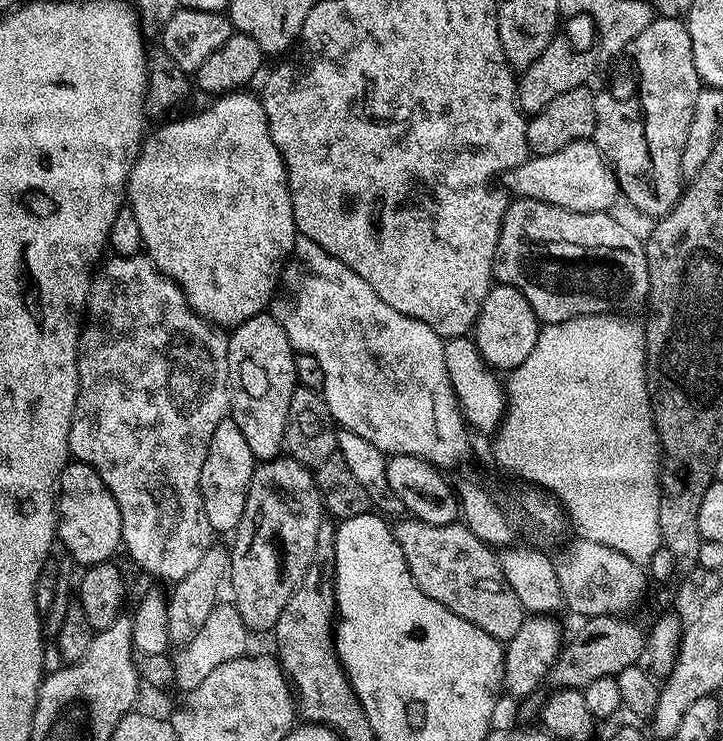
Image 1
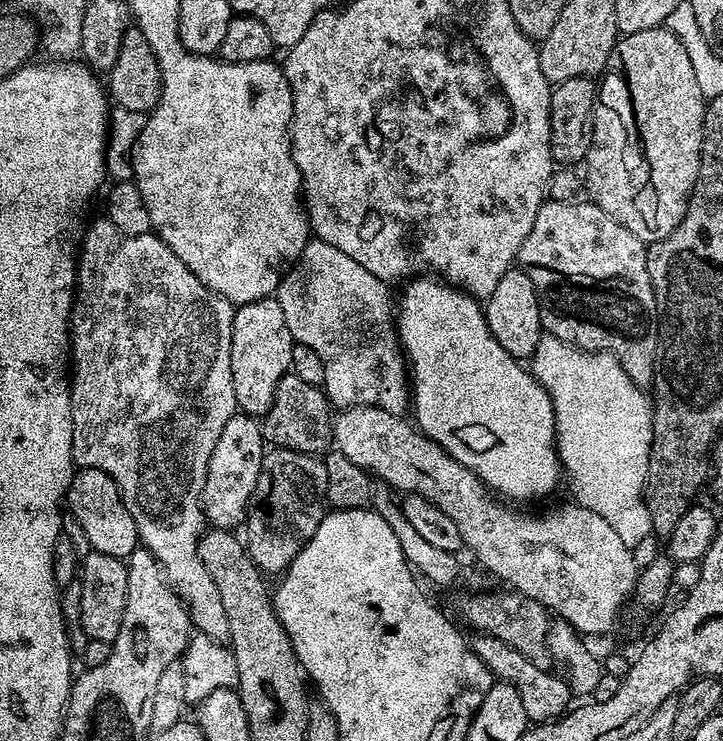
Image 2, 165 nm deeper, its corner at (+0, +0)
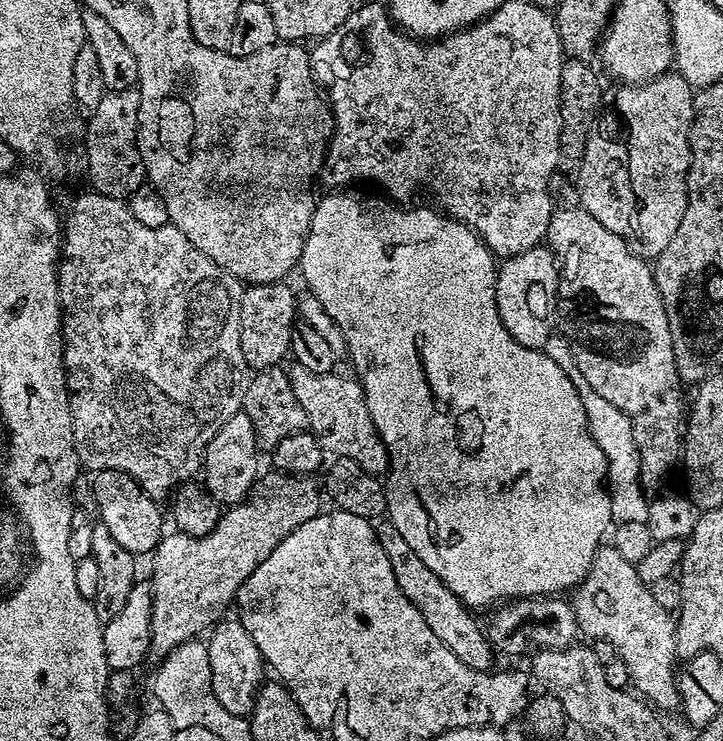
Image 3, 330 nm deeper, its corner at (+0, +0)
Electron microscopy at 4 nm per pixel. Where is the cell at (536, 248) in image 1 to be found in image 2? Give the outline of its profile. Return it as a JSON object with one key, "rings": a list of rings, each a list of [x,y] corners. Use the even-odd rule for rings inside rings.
{"rings":[[[545,199],[544,204],[538,210],[538,218],[534,218],[534,226],[530,226],[530,234],[526,234],[526,242],[516,255],[516,264],[531,278],[536,287],[536,293],[540,295],[540,326],[547,335],[558,338],[567,344],[573,344],[575,348],[583,352],[608,352],[619,362],[622,370],[630,374],[630,378],[640,388],[647,389],[652,382],[654,374],[654,362],[656,361],[656,333],[658,331],[658,313],[656,311],[656,295],[650,282],[648,273],[648,249],[644,241],[639,240],[626,226],[622,226],[610,214],[603,212],[598,205],[591,202],[576,204],[566,200]]]}

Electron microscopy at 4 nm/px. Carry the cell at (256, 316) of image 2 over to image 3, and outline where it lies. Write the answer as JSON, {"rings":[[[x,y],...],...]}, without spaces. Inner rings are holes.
{"rings":[[[275,280],[265,284],[250,284],[241,291],[240,309],[238,310],[238,338],[242,342],[242,358],[246,358],[249,369],[275,368],[283,356],[292,351],[292,329],[298,316],[298,296],[292,293],[288,282]]]}

